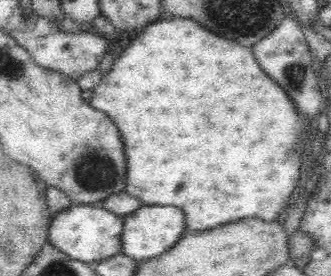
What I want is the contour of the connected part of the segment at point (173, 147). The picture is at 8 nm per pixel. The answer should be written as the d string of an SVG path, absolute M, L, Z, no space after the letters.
M161 19L161 21L146 25L139 35L133 37L132 41L125 41L121 45L118 55L119 59L103 75L100 84L92 89L89 104L110 118L113 117L113 121L117 121L117 129L121 129L121 135L125 137L124 152L129 153L129 157L127 157L129 163L125 165L125 172L129 177L125 177L124 192L142 204L177 206L185 214L186 233L203 232L245 218L261 218L266 222L273 222L277 213L285 208L287 201L290 201L290 198L296 193L299 169L301 169L301 154L303 153L303 142L300 140L301 135L309 129L309 124L307 124L307 118L301 116L299 110L295 108L293 100L287 96L285 90L276 81L273 81L273 78L263 75L251 49L207 31L193 19L165 19L165 21Z

